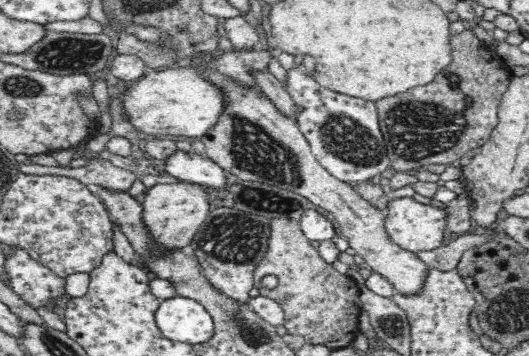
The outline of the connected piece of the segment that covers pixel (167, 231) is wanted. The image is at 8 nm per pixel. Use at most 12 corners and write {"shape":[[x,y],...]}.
{"shape":[[156,183],[140,197],[158,245],[191,244],[210,210],[201,184]]}

